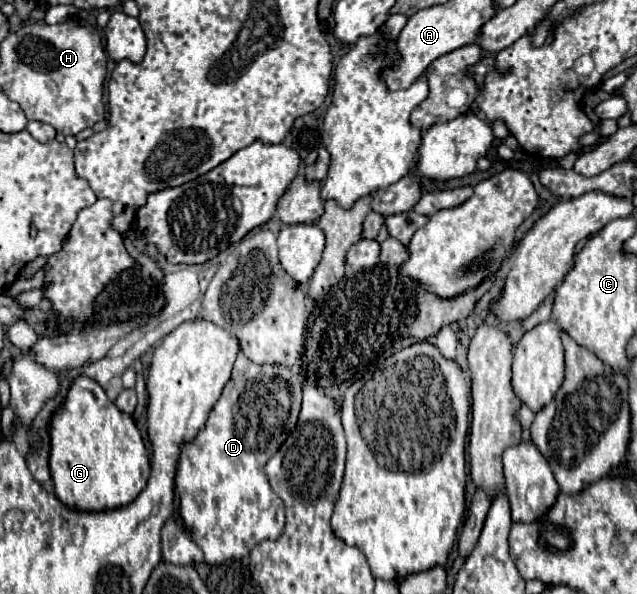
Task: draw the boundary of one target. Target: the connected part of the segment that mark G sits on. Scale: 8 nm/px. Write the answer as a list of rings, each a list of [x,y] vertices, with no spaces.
[[[83,376],[71,384],[67,402],[53,416],[49,468],[55,494],[67,508],[105,512],[125,506],[127,496],[139,496],[149,480],[151,460],[133,418],[119,412],[95,380]]]

